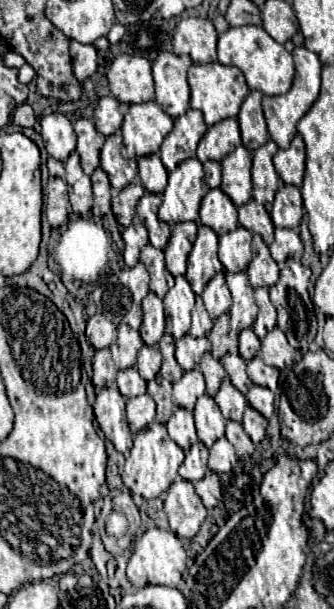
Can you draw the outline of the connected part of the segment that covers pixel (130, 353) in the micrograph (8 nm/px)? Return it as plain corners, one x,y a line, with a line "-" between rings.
120,324
118,326
118,340
116,344
110,348
112,350
112,356
114,356
114,362
120,370
124,368
132,368
136,364
136,356
138,356
138,350
144,346
140,334
132,328
128,328
126,324

